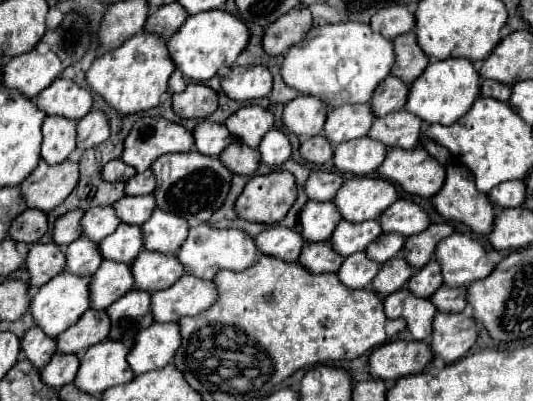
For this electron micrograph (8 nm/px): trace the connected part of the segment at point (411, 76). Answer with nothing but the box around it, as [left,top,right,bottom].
[391,31,429,83]

